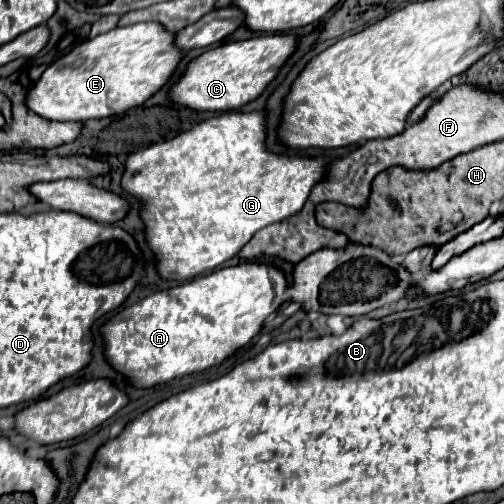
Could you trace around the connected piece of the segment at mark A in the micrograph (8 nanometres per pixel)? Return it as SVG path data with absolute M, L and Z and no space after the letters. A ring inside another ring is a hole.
M245 262L215 270L181 286L155 292L105 322L101 332L107 360L139 388L207 370L249 344L287 296L287 276L275 264Z

